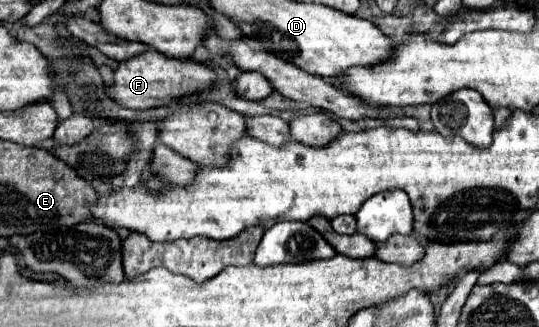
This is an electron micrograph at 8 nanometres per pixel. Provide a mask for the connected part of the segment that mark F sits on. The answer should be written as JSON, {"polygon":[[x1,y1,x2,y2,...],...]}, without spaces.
{"polygon":[[149,49,141,55,135,55,133,59,119,61,117,69,113,71,113,83,111,85,103,83,103,91,121,107,149,109,149,107,167,105,175,97,183,97,193,91,207,89,213,85,213,81,215,81,215,73,207,65,191,59,185,59,185,61,173,59,155,49]]}

